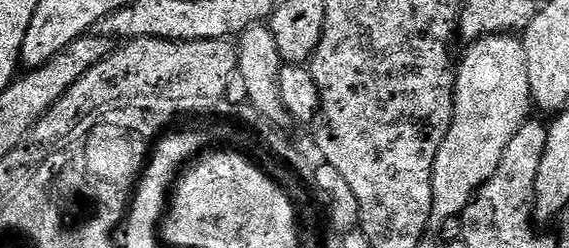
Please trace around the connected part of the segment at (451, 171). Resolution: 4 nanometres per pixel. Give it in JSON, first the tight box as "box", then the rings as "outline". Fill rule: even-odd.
{"box":[431,34,533,228],"outline":[[[491,34],[470,43],[466,49],[460,66],[458,63],[455,70],[455,107],[451,127],[433,164],[431,221],[439,228],[450,217],[462,215],[475,191],[495,175],[501,156],[505,156],[505,148],[509,148],[509,140],[513,140],[515,133],[528,121],[530,114],[527,113],[533,110],[528,61],[522,39],[514,35]]]}

